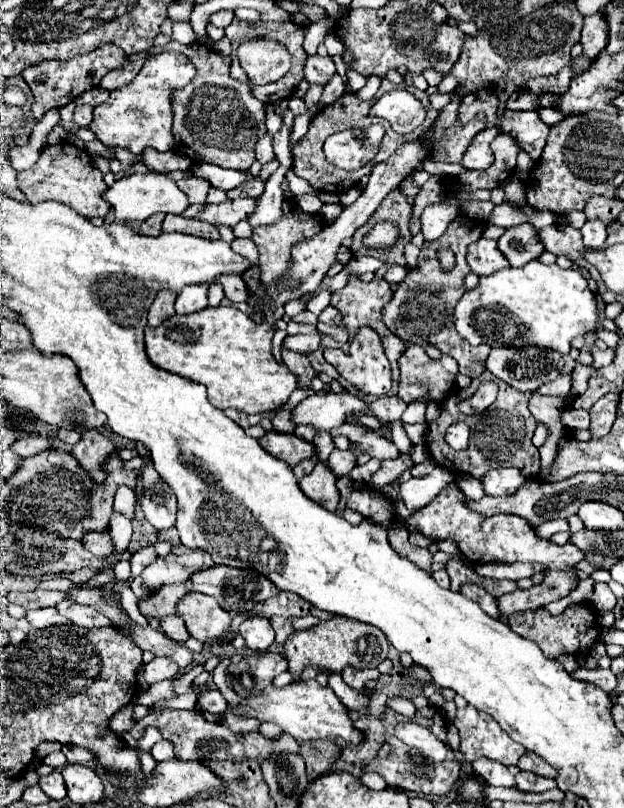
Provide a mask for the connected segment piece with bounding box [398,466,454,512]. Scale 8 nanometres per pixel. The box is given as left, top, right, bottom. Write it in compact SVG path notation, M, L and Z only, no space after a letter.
M436 466L428 476L424 478L410 478L400 484L400 498L404 506L410 512L422 510L428 506L450 482L454 482L454 474L450 470L444 470L442 466Z

